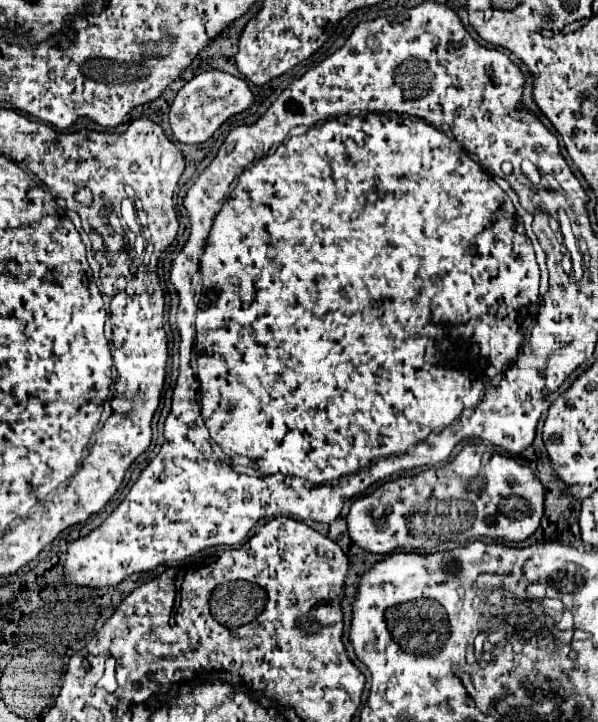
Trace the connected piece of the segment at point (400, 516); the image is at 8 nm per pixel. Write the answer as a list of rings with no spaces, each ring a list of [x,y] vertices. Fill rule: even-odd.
[[[486,442],[466,444],[458,456],[434,472],[418,472],[414,476],[400,476],[388,480],[368,496],[362,496],[352,502],[346,516],[350,538],[364,550],[374,554],[390,554],[404,548],[442,548],[446,542],[450,546],[464,546],[474,538],[492,538],[504,542],[522,542],[532,536],[544,516],[544,486],[538,476],[528,468],[516,462],[510,456],[500,454]],[[474,482],[474,492],[468,492],[468,484]]]

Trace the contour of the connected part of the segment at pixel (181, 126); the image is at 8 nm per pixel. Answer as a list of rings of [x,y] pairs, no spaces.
[[[208,70],[194,76],[176,96],[170,108],[170,126],[174,138],[184,144],[200,144],[206,142],[226,120],[248,110],[254,104],[254,94],[250,84],[242,78],[236,78],[228,72]]]

